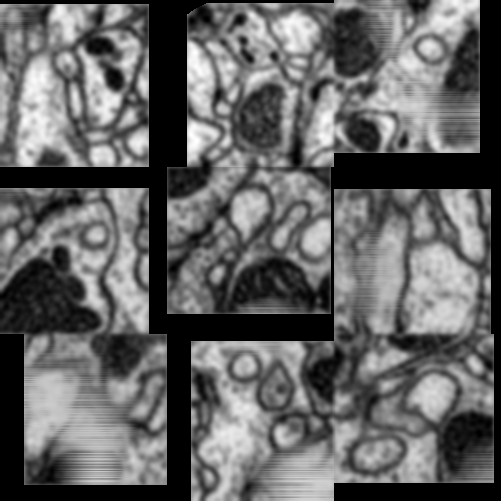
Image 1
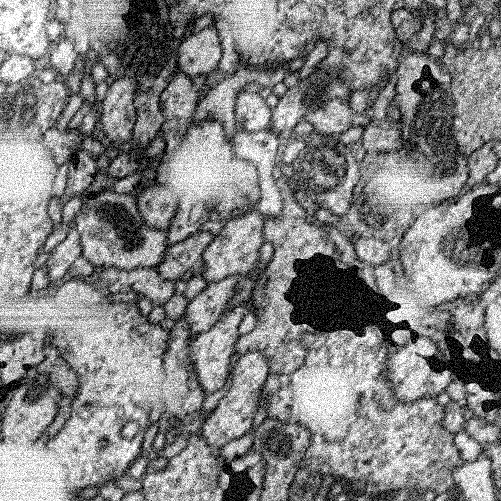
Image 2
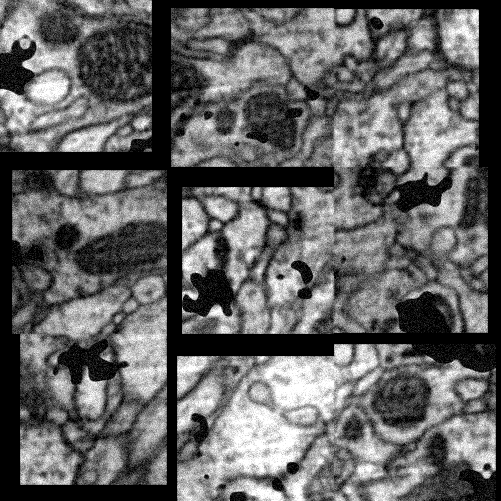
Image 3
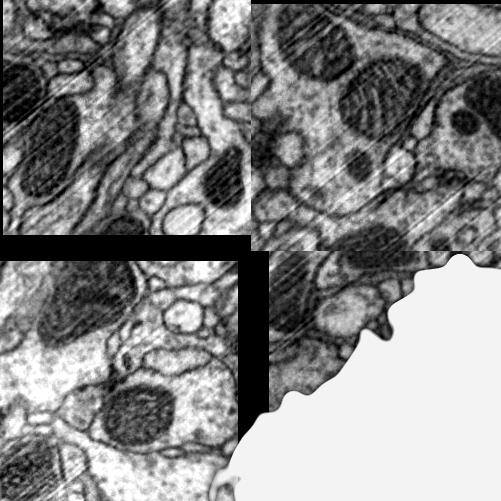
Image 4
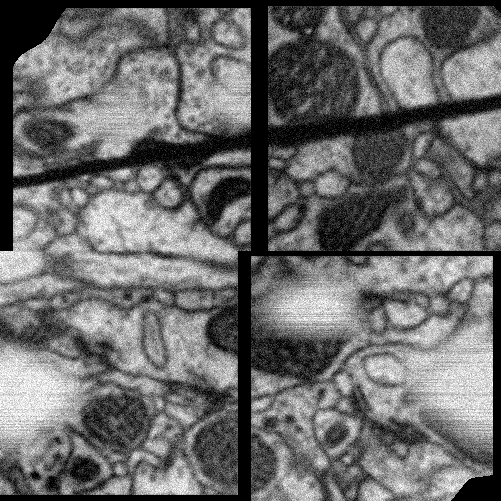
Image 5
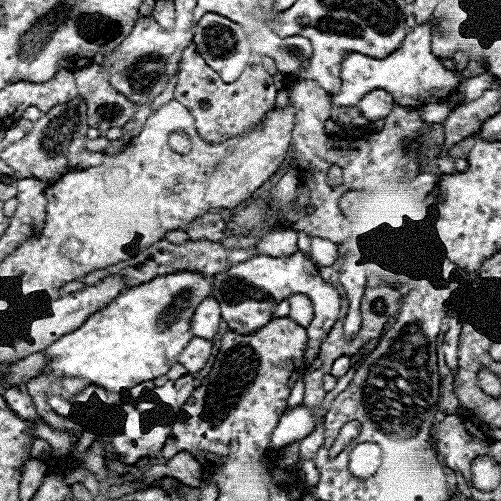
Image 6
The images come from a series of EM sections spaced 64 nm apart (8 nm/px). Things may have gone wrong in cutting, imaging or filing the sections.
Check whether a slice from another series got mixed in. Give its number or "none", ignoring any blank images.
2

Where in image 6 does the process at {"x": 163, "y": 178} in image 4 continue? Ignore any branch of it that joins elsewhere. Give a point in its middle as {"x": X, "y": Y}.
{"x": 377, "y": 103}

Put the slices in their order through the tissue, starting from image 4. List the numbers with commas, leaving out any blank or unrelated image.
4, 5, 1, 3, 6

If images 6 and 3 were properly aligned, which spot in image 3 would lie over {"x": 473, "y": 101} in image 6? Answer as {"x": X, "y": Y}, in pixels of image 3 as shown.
{"x": 417, "y": 67}

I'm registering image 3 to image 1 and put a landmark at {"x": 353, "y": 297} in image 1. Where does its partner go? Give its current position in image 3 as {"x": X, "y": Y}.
{"x": 223, "y": 419}

